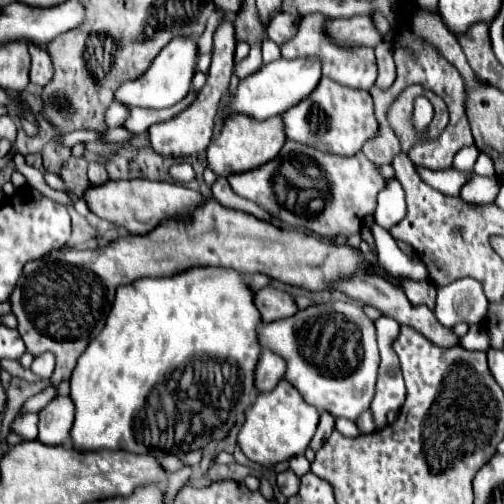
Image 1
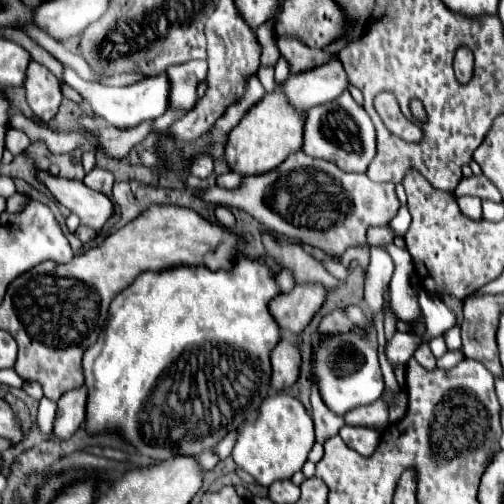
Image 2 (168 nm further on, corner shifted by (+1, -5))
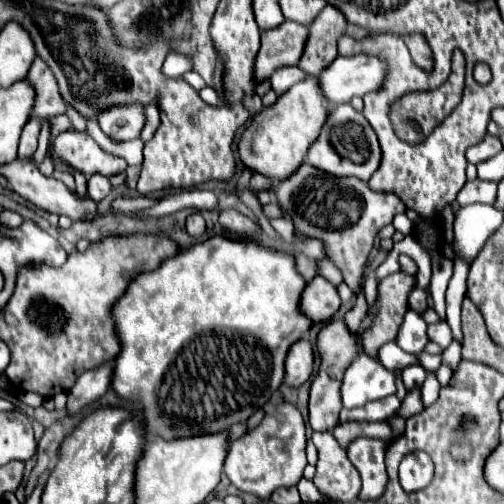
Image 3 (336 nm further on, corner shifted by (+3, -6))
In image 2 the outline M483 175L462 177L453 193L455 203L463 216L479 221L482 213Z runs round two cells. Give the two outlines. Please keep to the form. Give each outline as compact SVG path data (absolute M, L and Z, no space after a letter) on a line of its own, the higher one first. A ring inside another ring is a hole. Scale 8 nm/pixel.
M484 174L462 177L459 185L456 186L453 196L476 196L476 198L483 201L483 175Z
M476 196L454 197L455 203L463 216L472 221L479 221L482 213L482 201Z

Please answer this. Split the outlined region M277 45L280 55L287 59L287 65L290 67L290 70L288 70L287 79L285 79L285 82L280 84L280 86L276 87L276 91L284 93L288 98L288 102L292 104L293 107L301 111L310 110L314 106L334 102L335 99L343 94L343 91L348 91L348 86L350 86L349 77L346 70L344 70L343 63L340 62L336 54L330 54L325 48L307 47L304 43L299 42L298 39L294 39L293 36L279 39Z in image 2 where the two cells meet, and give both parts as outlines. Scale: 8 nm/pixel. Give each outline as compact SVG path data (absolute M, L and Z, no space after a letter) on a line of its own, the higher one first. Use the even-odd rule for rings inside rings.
M293 36L279 39L277 45L280 55L287 59L287 65L290 67L288 75L311 70L320 64L331 61L331 58L337 57L336 54L330 54L325 48L307 47Z
M337 56L311 70L288 75L276 91L284 93L293 107L306 111L334 102L343 91L348 91L348 86L348 74Z

